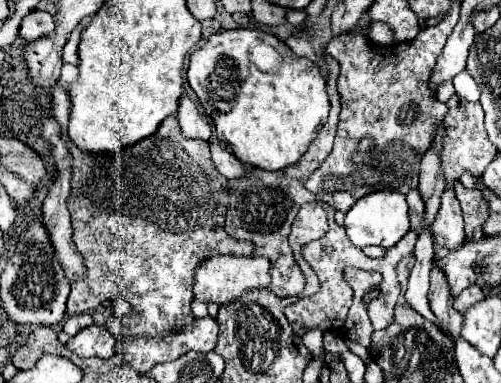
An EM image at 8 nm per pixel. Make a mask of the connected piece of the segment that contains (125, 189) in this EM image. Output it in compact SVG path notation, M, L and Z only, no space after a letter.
M62 82L54 84L52 88L52 96L54 96L54 118L56 122L60 124L62 128L62 140L66 142L70 154L72 154L72 194L68 198L68 210L72 214L72 228L74 228L74 240L76 240L76 248L78 252L84 256L84 264L88 268L88 276L80 278L78 282L74 282L72 290L70 290L70 296L68 296L68 316L74 316L74 314L80 314L80 312L90 312L94 306L98 306L100 302L104 300L110 300L110 298L128 298L128 302L132 304L133 310L130 315L122 317L122 338L127 340L138 340L140 336L168 336L172 332L180 332L182 328L190 326L194 322L194 316L192 316L192 310L190 310L190 304L194 300L194 270L198 268L198 264L202 264L204 260L212 258L212 256L220 256L220 254L238 254L238 256L252 256L254 252L254 244L250 240L234 240L232 236L228 236L224 232L224 218L226 218L226 206L228 206L228 178L224 178L212 158L210 158L210 148L208 144L200 144L200 142L192 142L192 140L186 140L178 128L178 120L176 116L168 116L160 128L148 136L146 140L140 140L132 146L126 146L124 150L120 150L118 154L88 154L84 150L80 150L68 136L68 120L70 120L70 110L72 110L72 102L70 102L70 96L64 88Z

